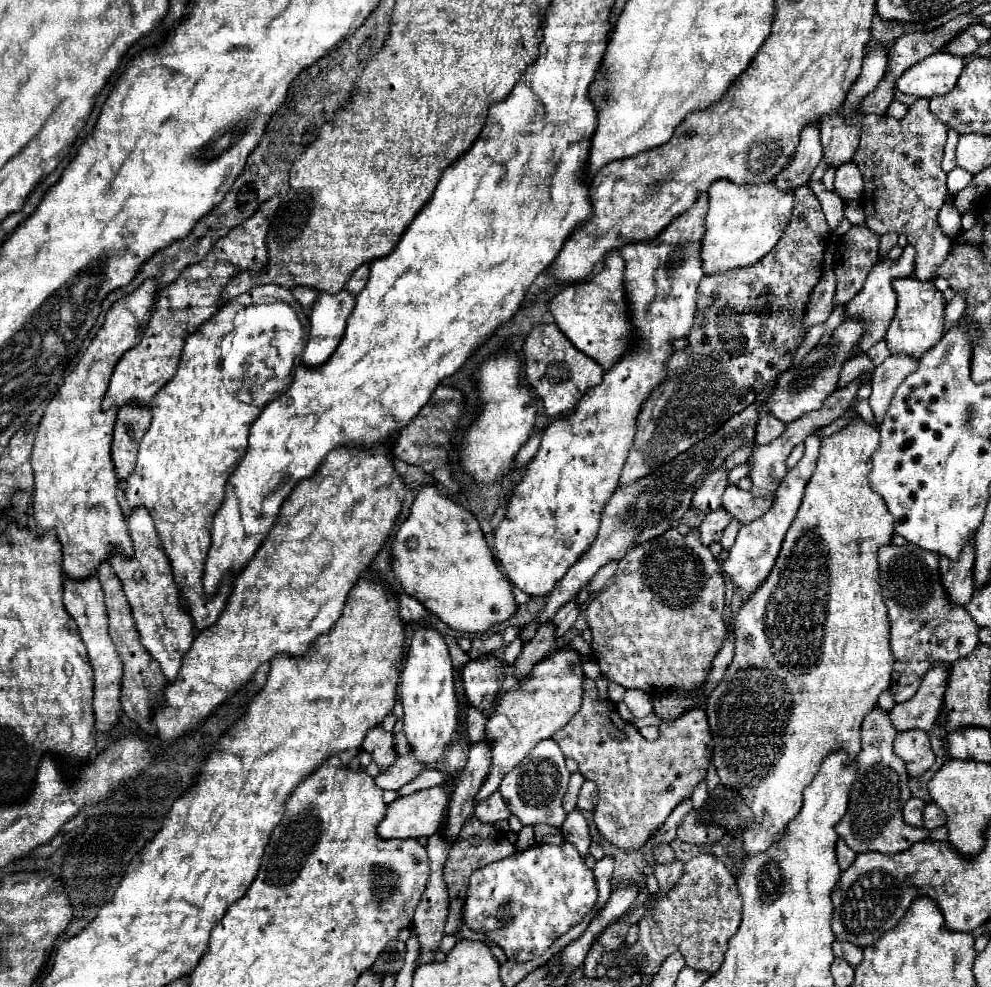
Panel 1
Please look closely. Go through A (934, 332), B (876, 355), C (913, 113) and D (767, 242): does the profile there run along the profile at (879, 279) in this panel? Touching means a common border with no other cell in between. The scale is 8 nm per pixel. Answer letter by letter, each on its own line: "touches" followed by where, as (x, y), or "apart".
A: touches (896, 301)
B: touches (875, 344)
C: touches (915, 257)
D: apart

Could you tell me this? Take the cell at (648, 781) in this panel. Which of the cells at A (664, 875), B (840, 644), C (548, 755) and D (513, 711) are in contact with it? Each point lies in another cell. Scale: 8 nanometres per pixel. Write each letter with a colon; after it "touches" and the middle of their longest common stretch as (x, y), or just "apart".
A: apart
B: touches (709, 731)
C: touches (559, 746)
D: touches (576, 711)

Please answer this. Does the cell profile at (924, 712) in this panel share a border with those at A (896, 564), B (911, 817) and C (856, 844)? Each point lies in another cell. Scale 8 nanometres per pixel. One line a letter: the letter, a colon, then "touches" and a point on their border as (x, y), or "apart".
A: touches (921, 680)
B: apart
C: touches (892, 723)

